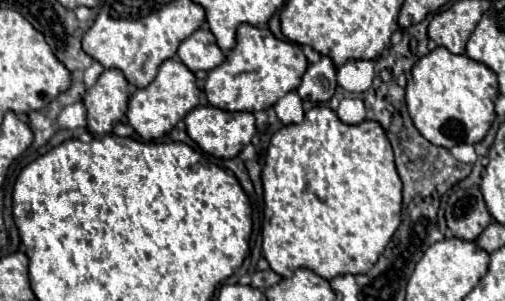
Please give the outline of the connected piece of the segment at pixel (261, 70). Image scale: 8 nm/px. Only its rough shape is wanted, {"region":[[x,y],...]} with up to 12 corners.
{"region":[[240,24],[208,72],[212,106],[258,112],[296,90],[302,48]]}

